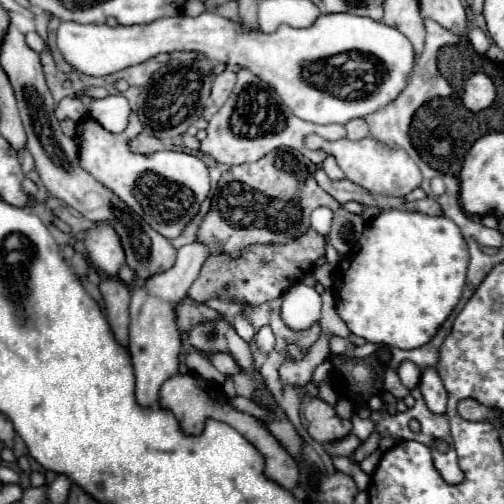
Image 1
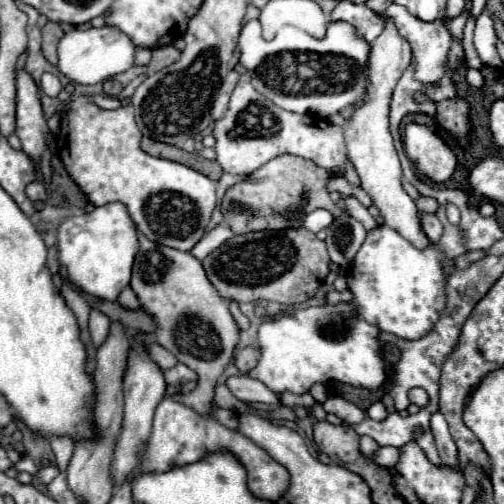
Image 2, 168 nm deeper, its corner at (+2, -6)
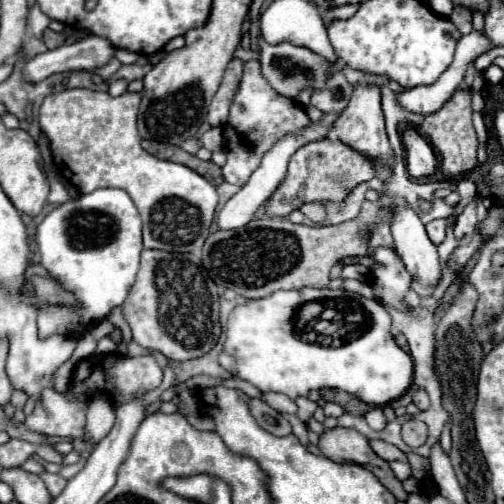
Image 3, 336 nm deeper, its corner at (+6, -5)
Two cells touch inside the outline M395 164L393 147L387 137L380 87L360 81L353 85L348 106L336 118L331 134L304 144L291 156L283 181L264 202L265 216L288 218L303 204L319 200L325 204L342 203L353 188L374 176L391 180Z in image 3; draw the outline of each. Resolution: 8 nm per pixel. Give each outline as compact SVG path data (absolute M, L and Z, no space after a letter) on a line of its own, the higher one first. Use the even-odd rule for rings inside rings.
M360 81L353 85L348 106L336 118L331 134L335 135L338 141L349 146L349 149L356 150L358 154L365 157L366 161L373 165L377 178L385 181L392 179L396 159L387 137L379 85L368 81Z
M330 134L318 141L304 144L291 156L283 181L279 183L270 199L264 202L265 216L288 218L303 204L319 200L325 204L328 202L342 203L353 188L371 180L374 176L374 167L366 161L365 157L358 154L356 150L349 149L349 146L338 141L335 135Z

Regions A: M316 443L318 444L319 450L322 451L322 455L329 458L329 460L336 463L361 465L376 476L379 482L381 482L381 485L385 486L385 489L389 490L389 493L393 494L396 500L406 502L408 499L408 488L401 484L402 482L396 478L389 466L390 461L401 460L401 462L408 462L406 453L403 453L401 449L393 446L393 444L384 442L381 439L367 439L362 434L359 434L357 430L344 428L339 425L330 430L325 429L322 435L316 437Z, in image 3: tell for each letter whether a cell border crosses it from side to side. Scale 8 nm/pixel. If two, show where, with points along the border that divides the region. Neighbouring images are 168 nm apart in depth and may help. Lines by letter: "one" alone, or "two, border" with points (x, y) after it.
A: two, border (368, 439), (368, 445), (388, 463)

